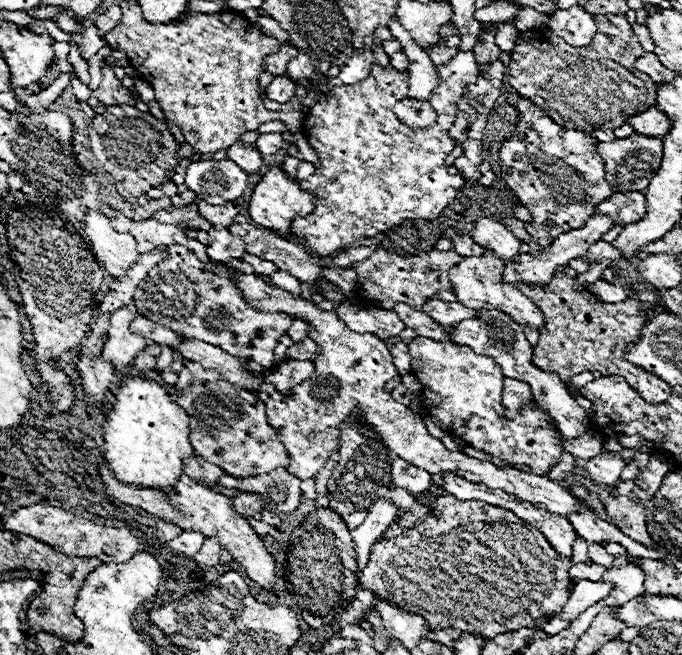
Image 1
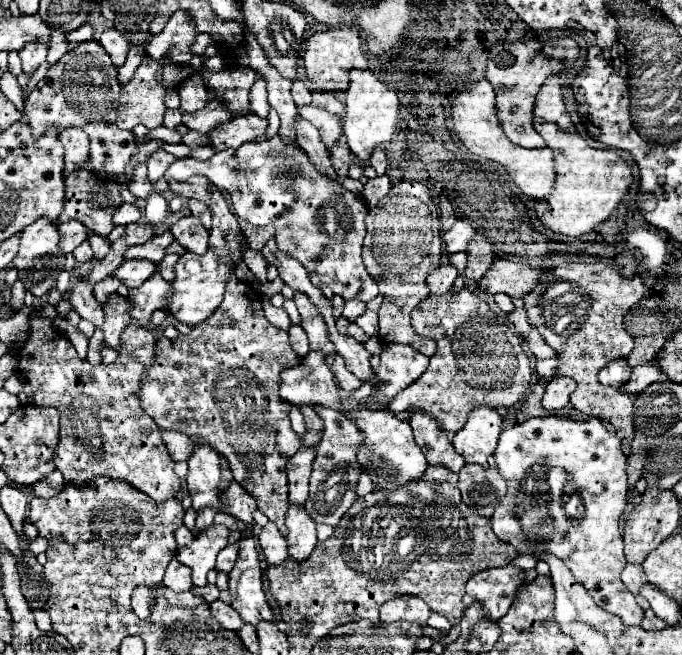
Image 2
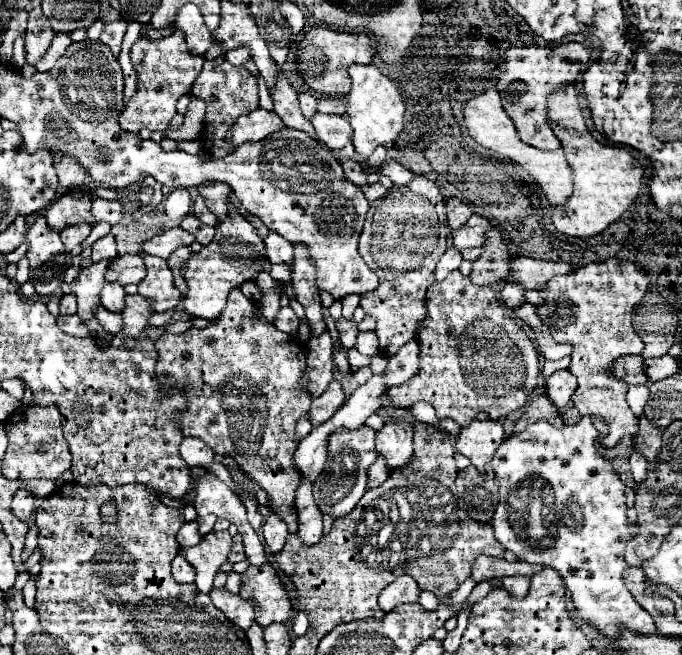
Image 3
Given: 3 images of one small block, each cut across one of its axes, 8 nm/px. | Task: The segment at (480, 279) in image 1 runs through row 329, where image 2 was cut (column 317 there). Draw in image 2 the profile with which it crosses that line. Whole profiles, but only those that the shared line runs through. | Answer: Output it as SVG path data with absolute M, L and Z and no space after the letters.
M290 504L286 514L286 526L288 526L288 556L294 560L304 560L310 556L314 546L318 544L316 536L316 522L300 504Z

